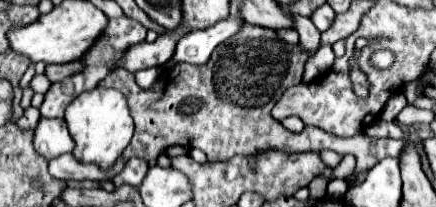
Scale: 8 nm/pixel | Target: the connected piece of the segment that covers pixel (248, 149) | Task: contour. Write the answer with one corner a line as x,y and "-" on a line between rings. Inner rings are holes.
243,24
235,36
227,38
213,50
209,62
203,64
203,68
193,68
191,64
175,64
175,68
167,68
167,72
161,72
159,84
155,84
155,88
149,88
149,90
139,88
135,84
135,76
131,72
127,72
125,68
115,68
115,72
111,72
99,86
115,88
121,94
125,94
131,116
135,120
135,134
133,134
131,144
125,148
123,158
137,156
141,160
155,162
161,150
175,146
175,144
185,146
185,148
203,150
207,154
209,162
229,160
231,156
237,156
237,154
253,156
255,152
261,152
263,148
279,148
283,152
307,152
307,150
317,152
317,150
327,148
327,150
335,150
339,154
352,154
357,158
355,172
344,179
348,184
357,178
361,170
373,168
379,160
383,160
387,156
401,158
401,154
405,150
403,140
393,140
393,138
371,140
365,134
353,136
353,138
337,138
337,136
331,136
331,134
311,126
305,126
302,132
293,134
293,132
285,130
271,116
271,108
275,106
275,102
279,100
283,90
301,82
303,66
305,66
307,58
309,58
309,52
305,48
301,48
299,44
287,44
287,42
279,40
275,30

